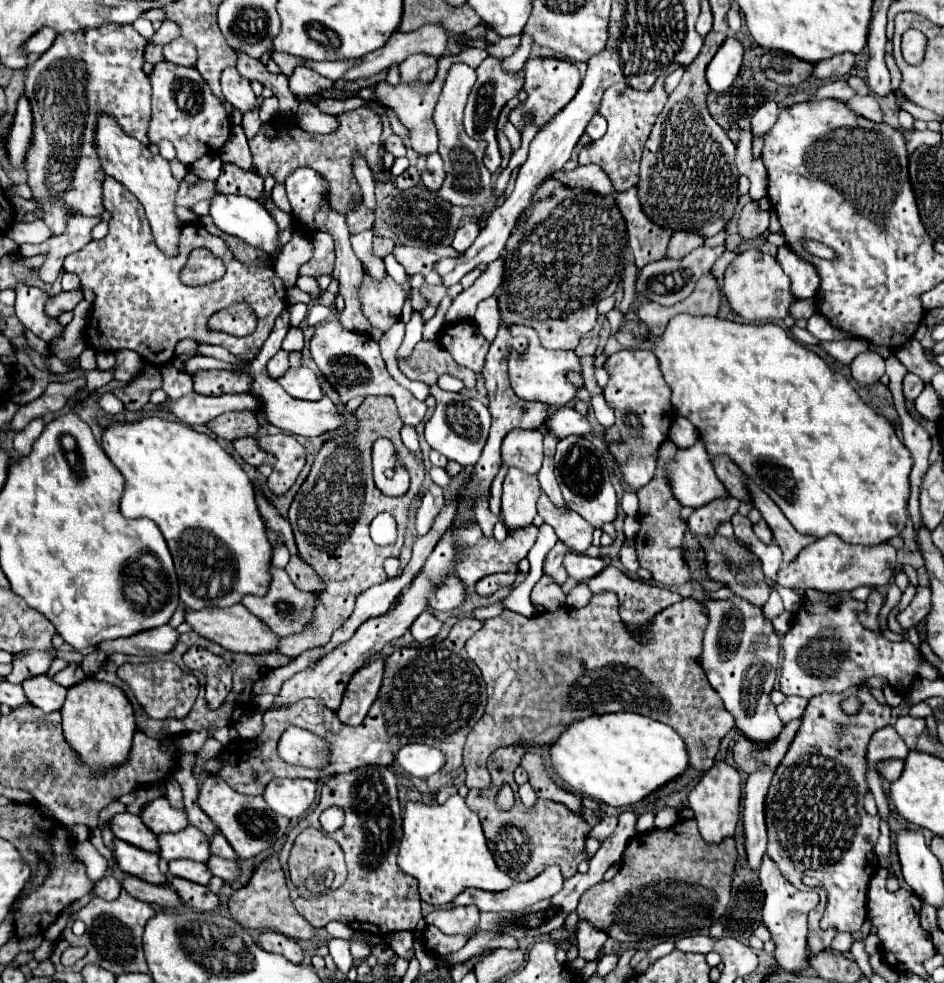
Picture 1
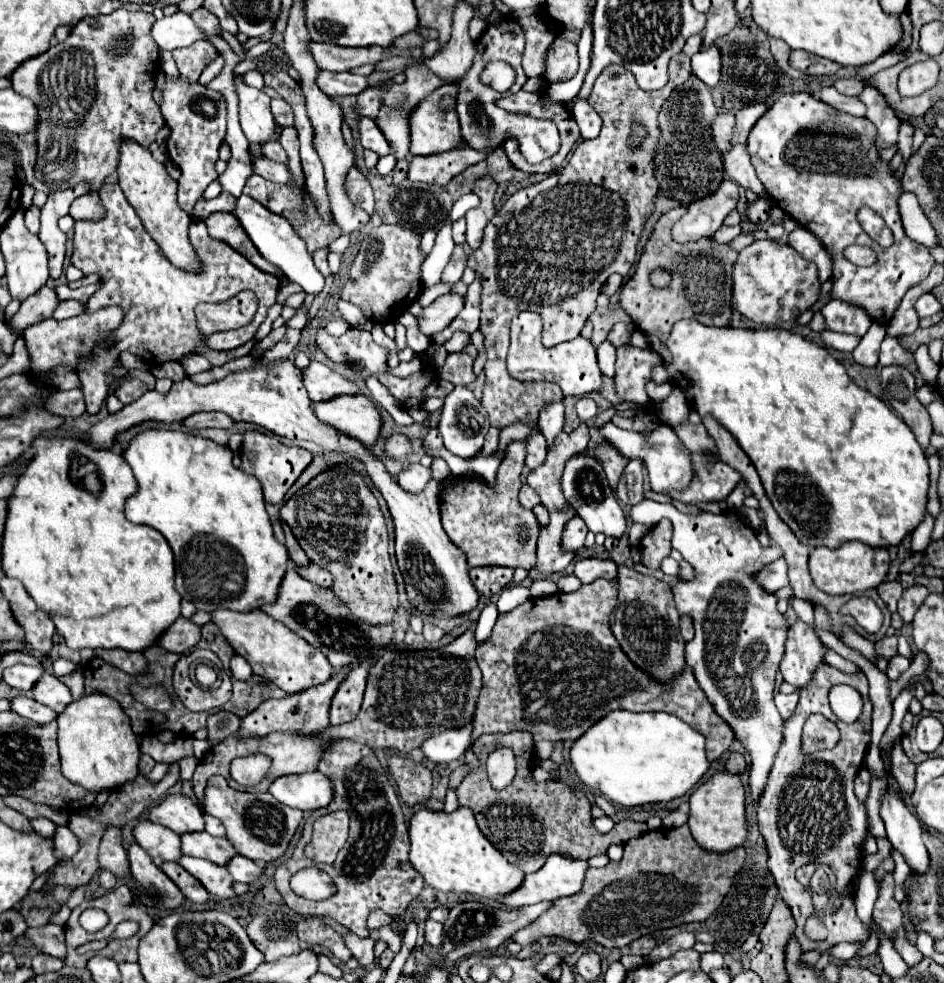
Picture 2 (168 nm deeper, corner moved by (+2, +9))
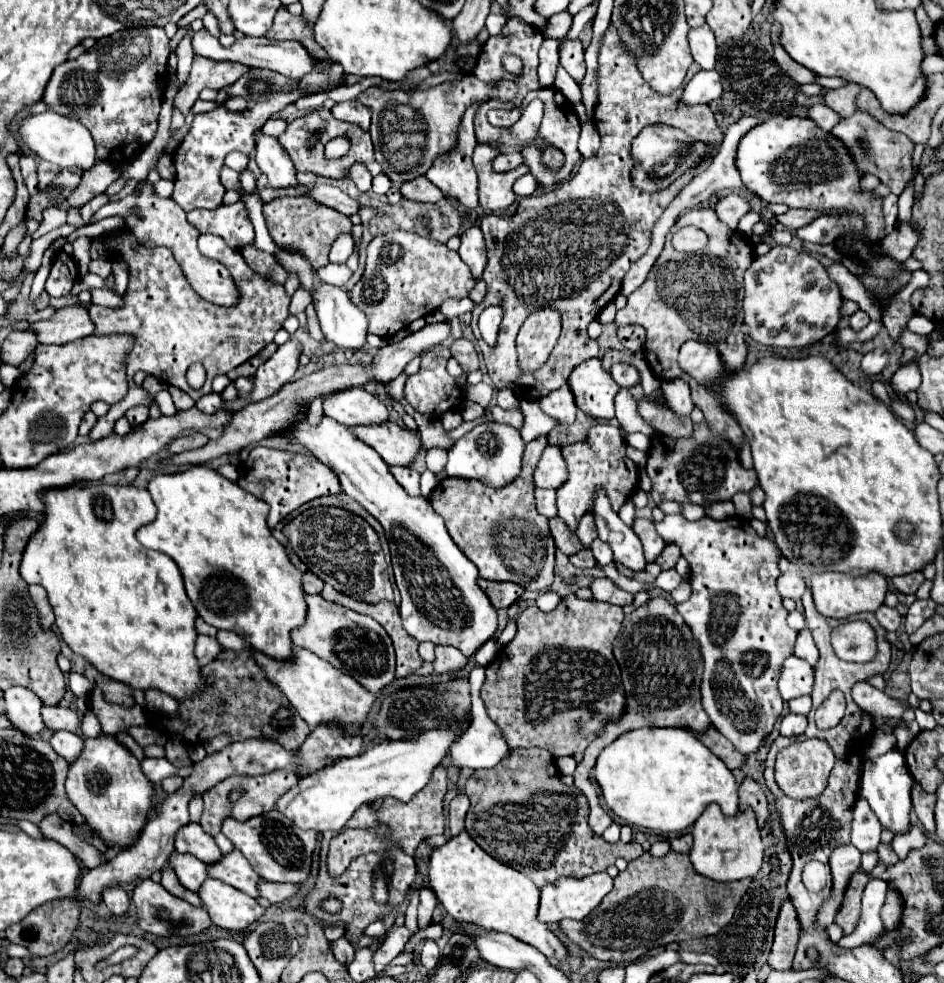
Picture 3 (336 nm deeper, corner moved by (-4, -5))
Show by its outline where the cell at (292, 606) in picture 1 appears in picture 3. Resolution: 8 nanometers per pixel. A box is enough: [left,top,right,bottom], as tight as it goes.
[294,596,394,690]

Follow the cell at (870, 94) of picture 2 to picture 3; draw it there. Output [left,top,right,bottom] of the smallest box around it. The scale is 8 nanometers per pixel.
[830,112,916,196]

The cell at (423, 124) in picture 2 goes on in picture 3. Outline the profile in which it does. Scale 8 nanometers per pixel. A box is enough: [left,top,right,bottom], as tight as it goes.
[428,102,482,212]

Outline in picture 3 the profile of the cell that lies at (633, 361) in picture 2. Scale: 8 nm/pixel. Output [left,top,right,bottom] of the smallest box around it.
[610,362,640,388]

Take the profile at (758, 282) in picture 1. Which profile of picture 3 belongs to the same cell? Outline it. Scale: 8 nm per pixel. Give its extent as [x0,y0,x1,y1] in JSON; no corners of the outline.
[744,246,842,348]

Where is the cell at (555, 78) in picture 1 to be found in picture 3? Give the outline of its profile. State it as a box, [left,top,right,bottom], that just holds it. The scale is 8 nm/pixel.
[560,38,586,82]

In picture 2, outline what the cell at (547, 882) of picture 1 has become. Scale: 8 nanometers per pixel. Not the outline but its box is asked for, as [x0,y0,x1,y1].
[498,854,588,908]

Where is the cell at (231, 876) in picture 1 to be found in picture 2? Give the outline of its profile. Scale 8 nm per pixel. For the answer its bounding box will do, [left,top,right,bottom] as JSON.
[226,856,262,884]

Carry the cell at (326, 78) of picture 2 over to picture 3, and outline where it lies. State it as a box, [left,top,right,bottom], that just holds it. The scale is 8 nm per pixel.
[332,100,370,130]

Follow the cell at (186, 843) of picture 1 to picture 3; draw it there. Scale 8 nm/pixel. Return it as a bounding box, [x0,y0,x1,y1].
[208,850,262,898]

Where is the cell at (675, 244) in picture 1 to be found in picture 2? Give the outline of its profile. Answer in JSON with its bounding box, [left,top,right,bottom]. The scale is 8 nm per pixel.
[672,180,738,242]

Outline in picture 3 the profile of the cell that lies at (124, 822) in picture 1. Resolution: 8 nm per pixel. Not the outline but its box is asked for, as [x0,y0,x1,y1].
[170,852,208,892]

